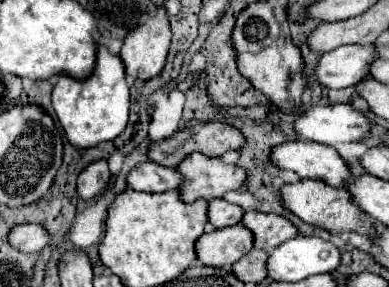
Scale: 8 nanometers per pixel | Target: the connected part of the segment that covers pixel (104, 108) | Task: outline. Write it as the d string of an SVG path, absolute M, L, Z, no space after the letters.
M98 45L96 49L96 65L86 79L74 79L68 75L60 75L58 83L52 91L52 105L56 117L68 137L68 141L76 147L94 147L102 141L112 141L118 137L128 123L128 107L130 107L130 89L126 83L126 71L120 55L108 51L108 47Z

